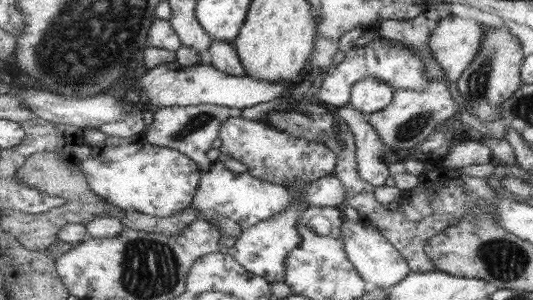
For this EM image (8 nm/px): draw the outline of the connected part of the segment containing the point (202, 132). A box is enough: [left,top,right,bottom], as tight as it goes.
[140,107,236,171]

